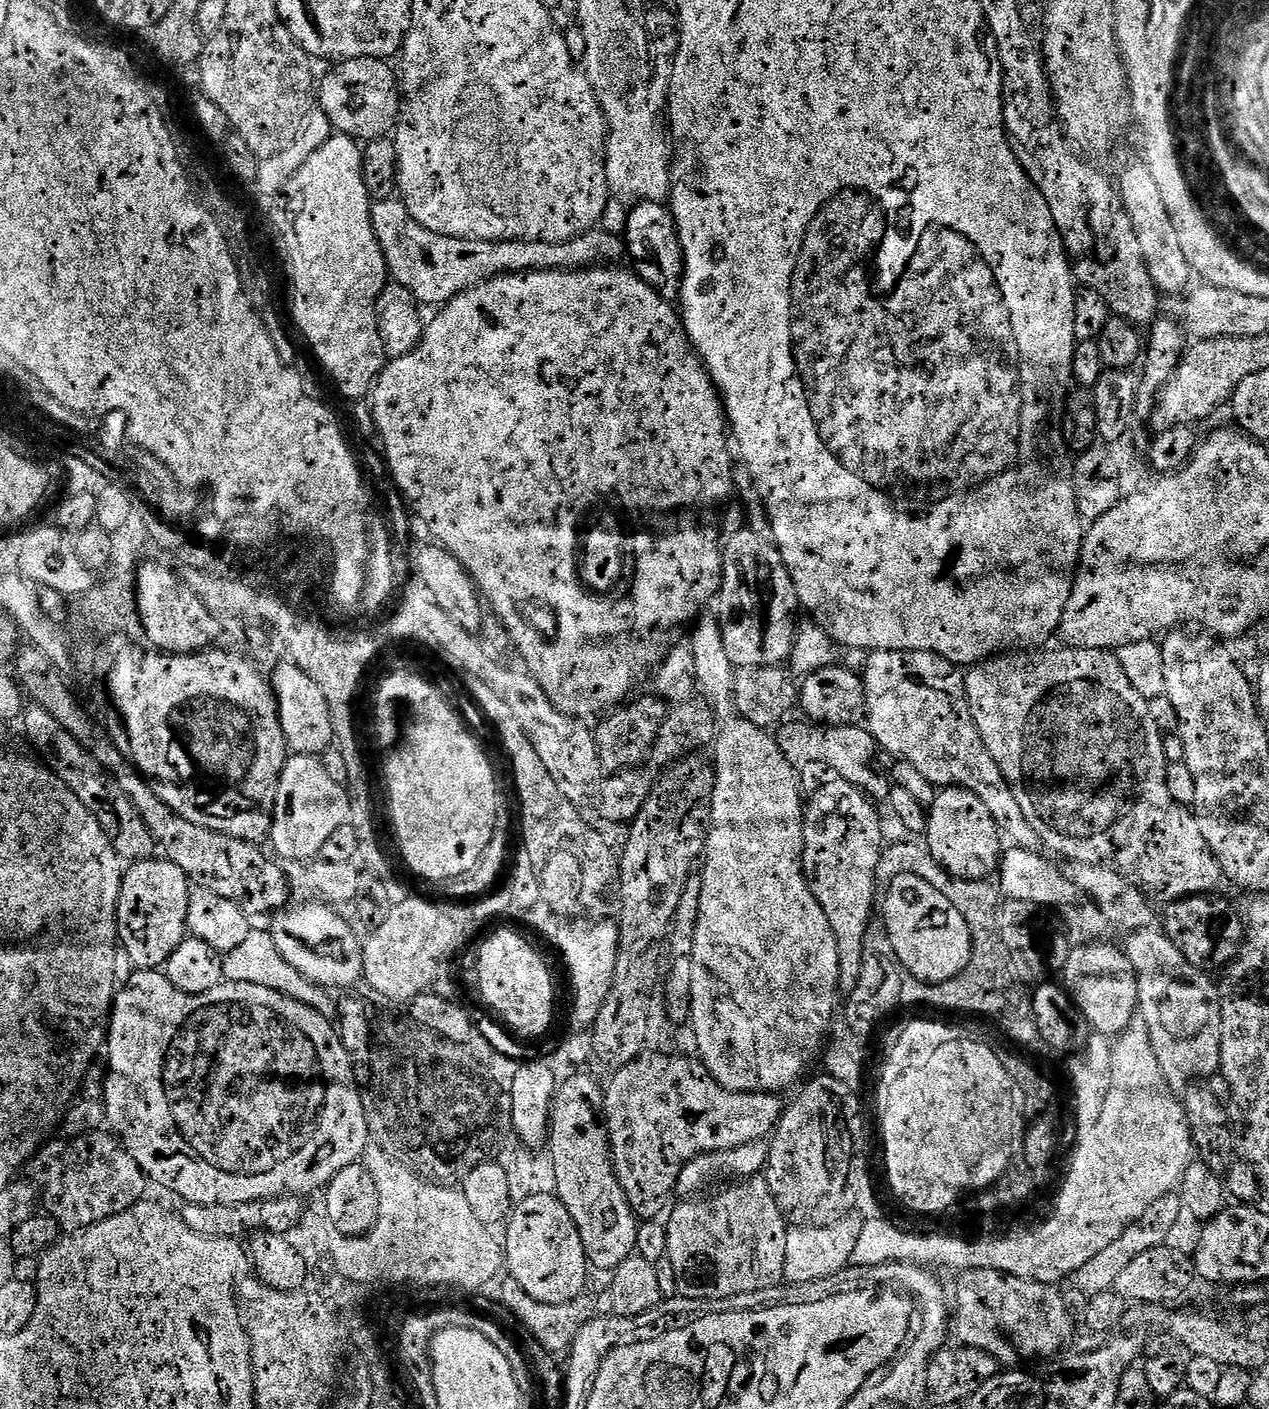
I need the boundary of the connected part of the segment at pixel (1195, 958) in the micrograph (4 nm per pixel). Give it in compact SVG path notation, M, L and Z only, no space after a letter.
M1212 894L1188 896L1185 900L1173 900L1163 905L1164 935L1174 942L1174 946L1178 946L1178 950L1182 950L1182 958L1186 958L1186 962L1201 970L1223 969L1231 964L1244 943L1246 929L1241 913L1236 913L1226 901L1216 898Z

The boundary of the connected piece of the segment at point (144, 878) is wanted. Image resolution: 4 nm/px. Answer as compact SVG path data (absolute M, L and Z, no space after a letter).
M149 858L129 863L120 877L120 896L116 899L116 935L119 947L136 970L160 970L187 935L187 906L191 889L188 875L167 858Z

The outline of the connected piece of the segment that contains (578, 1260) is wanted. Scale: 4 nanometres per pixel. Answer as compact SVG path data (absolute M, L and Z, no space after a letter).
M540 1192L537 1196L528 1196L520 1205L518 1203L511 1209L511 1213L506 1220L506 1227L504 1236L502 1235L502 1247L506 1257L506 1268L509 1272L511 1279L518 1282L518 1286L522 1286L522 1290L526 1290L526 1294L530 1294L530 1298L538 1298L538 1302L546 1302L547 1304L561 1304L562 1302L570 1302L571 1300L581 1299L584 1288L584 1283L588 1280L588 1272L590 1273L590 1265L588 1263L588 1255L582 1246L582 1238L578 1234L578 1226L574 1226L574 1218L570 1218L570 1210L566 1210L566 1206L562 1206L562 1202L555 1194L548 1196L544 1192Z

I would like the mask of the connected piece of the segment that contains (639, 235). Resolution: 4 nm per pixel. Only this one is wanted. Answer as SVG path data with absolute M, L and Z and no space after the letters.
M644 202L631 205L629 212L632 213L624 224L624 232L622 231L627 259L636 263L636 275L645 280L663 300L679 301L680 287L684 281L684 251L671 211L663 203Z

